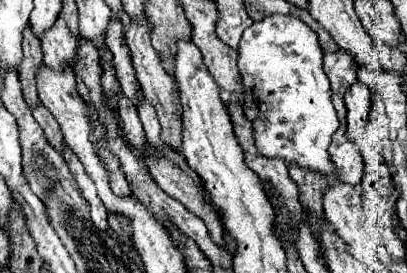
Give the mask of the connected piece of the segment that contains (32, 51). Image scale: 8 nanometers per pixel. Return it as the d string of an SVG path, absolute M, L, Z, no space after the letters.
M30 28L24 34L22 48L24 48L24 60L18 66L18 74L20 74L20 82L22 82L22 90L24 90L24 98L28 106L36 108L36 106L42 106L38 90L36 90L36 84L38 84L36 74L38 74L38 68L42 66L42 46Z

